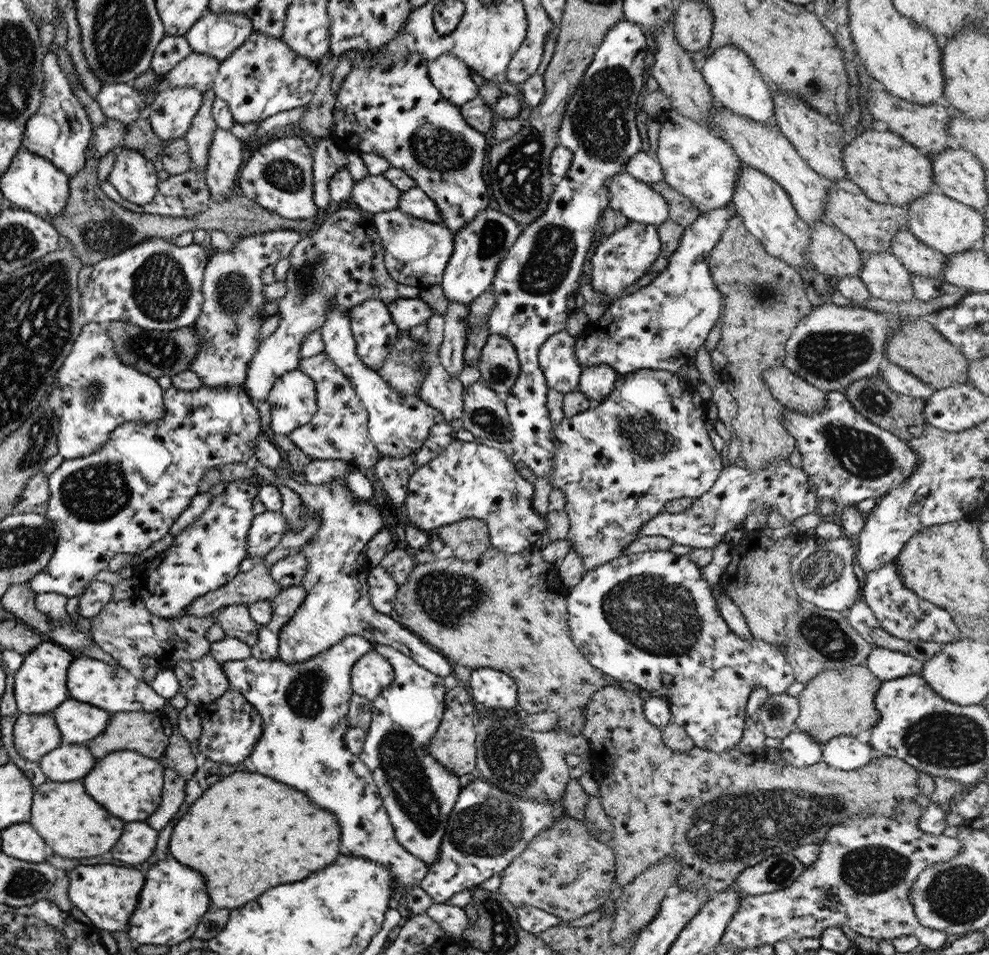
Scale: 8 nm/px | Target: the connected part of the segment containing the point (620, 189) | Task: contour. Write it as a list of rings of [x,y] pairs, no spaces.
[[[622,172],[612,176],[606,185],[608,185],[608,191],[610,191],[609,207],[615,211],[620,211],[629,220],[642,224],[654,224],[657,227],[665,220],[670,219],[668,201],[658,191],[652,189],[648,183],[634,178],[631,174]]]

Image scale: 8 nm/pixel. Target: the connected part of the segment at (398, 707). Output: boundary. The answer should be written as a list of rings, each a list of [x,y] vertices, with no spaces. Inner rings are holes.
[[[374,645],[395,670],[394,681],[374,700],[360,760],[370,769],[382,804],[394,826],[396,841],[431,867],[437,862],[446,824],[462,785],[459,777],[430,754],[429,746],[445,710],[443,678],[422,668],[394,648]]]

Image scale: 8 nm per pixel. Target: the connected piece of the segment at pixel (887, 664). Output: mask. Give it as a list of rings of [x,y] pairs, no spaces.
[[[874,647],[866,660],[866,666],[876,678],[887,681],[920,674],[923,662],[898,651]]]

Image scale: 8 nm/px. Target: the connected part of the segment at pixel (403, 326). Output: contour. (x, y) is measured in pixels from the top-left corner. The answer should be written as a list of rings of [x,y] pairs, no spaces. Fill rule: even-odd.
[[[420,296],[416,298],[399,298],[387,305],[392,322],[400,331],[408,331],[418,324],[426,322],[434,309]]]

